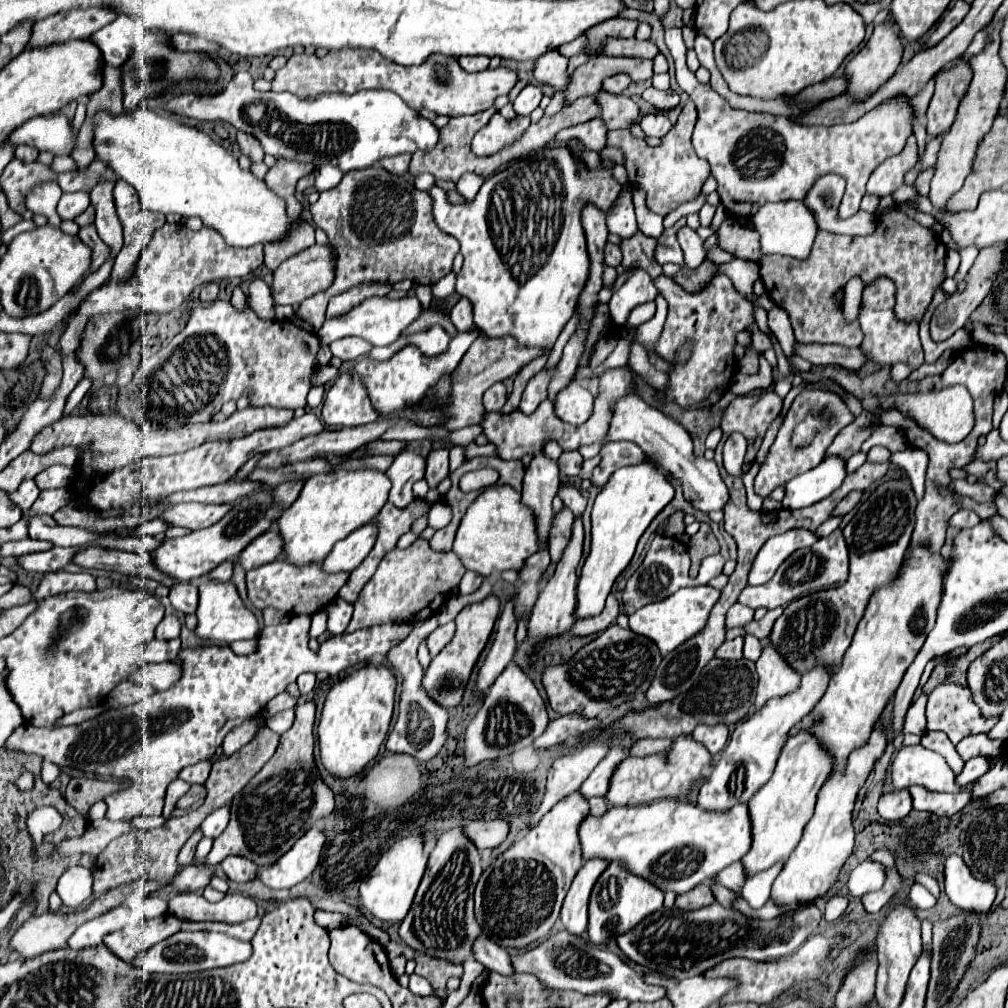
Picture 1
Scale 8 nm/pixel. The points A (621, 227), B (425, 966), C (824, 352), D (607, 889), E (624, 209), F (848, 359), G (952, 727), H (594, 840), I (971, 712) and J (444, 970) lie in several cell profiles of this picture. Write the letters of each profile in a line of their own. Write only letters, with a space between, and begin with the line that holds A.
A E
B J
C F
D
G I
H

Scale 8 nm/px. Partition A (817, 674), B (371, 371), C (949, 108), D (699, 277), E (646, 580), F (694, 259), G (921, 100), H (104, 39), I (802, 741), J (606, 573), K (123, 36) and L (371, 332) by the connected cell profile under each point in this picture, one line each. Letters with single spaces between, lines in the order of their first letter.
A
B
C
D
E
F
G
H K
I
J
L

